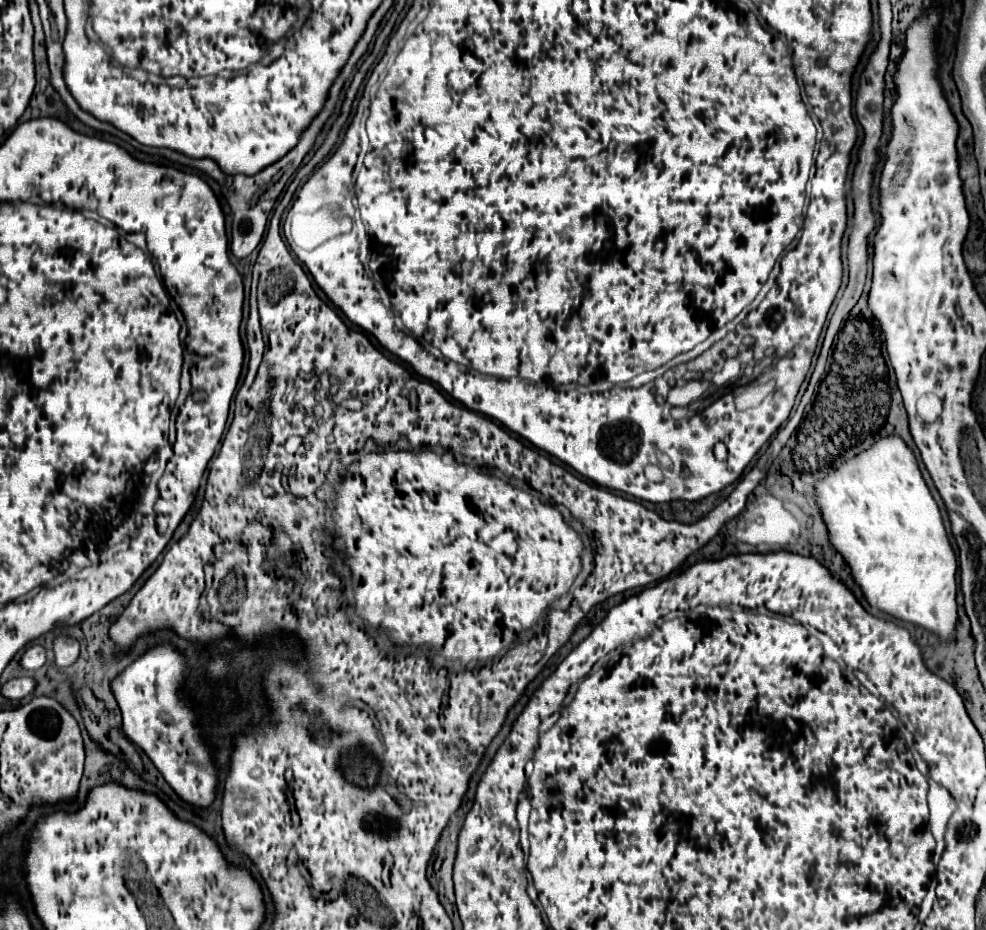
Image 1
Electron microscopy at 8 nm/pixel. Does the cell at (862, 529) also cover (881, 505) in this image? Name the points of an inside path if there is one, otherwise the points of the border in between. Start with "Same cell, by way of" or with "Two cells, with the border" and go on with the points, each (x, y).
Same cell, by way of (872, 529)

